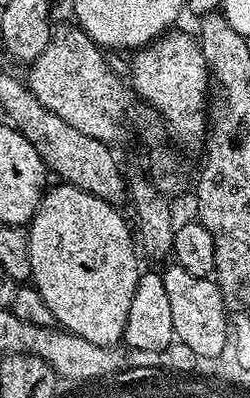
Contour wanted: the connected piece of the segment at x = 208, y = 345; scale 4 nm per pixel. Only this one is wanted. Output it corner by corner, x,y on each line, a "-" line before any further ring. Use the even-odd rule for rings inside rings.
175,262
166,265
167,268
163,267
161,273
172,310
172,330
175,341
188,346
198,356
216,358
224,350
231,333
226,303
218,289
217,280
209,276
196,277
188,274
184,266

